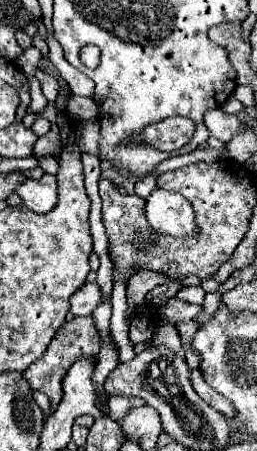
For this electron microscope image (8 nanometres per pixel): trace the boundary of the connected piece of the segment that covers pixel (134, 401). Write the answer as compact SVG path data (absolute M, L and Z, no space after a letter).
M111 396L108 400L108 406L110 409L109 416L116 422L129 411L129 409L135 407L141 407L145 405L145 401L140 397L121 397Z

